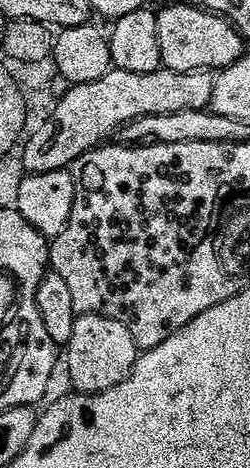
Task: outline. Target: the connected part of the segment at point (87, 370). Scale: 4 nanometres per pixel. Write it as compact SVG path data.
M80 314L73 324L73 336L65 347L65 370L71 377L71 382L76 391L81 394L104 394L109 388L117 388L133 372L135 362L141 351L138 344L129 336L129 328L112 318L106 318L100 314Z

